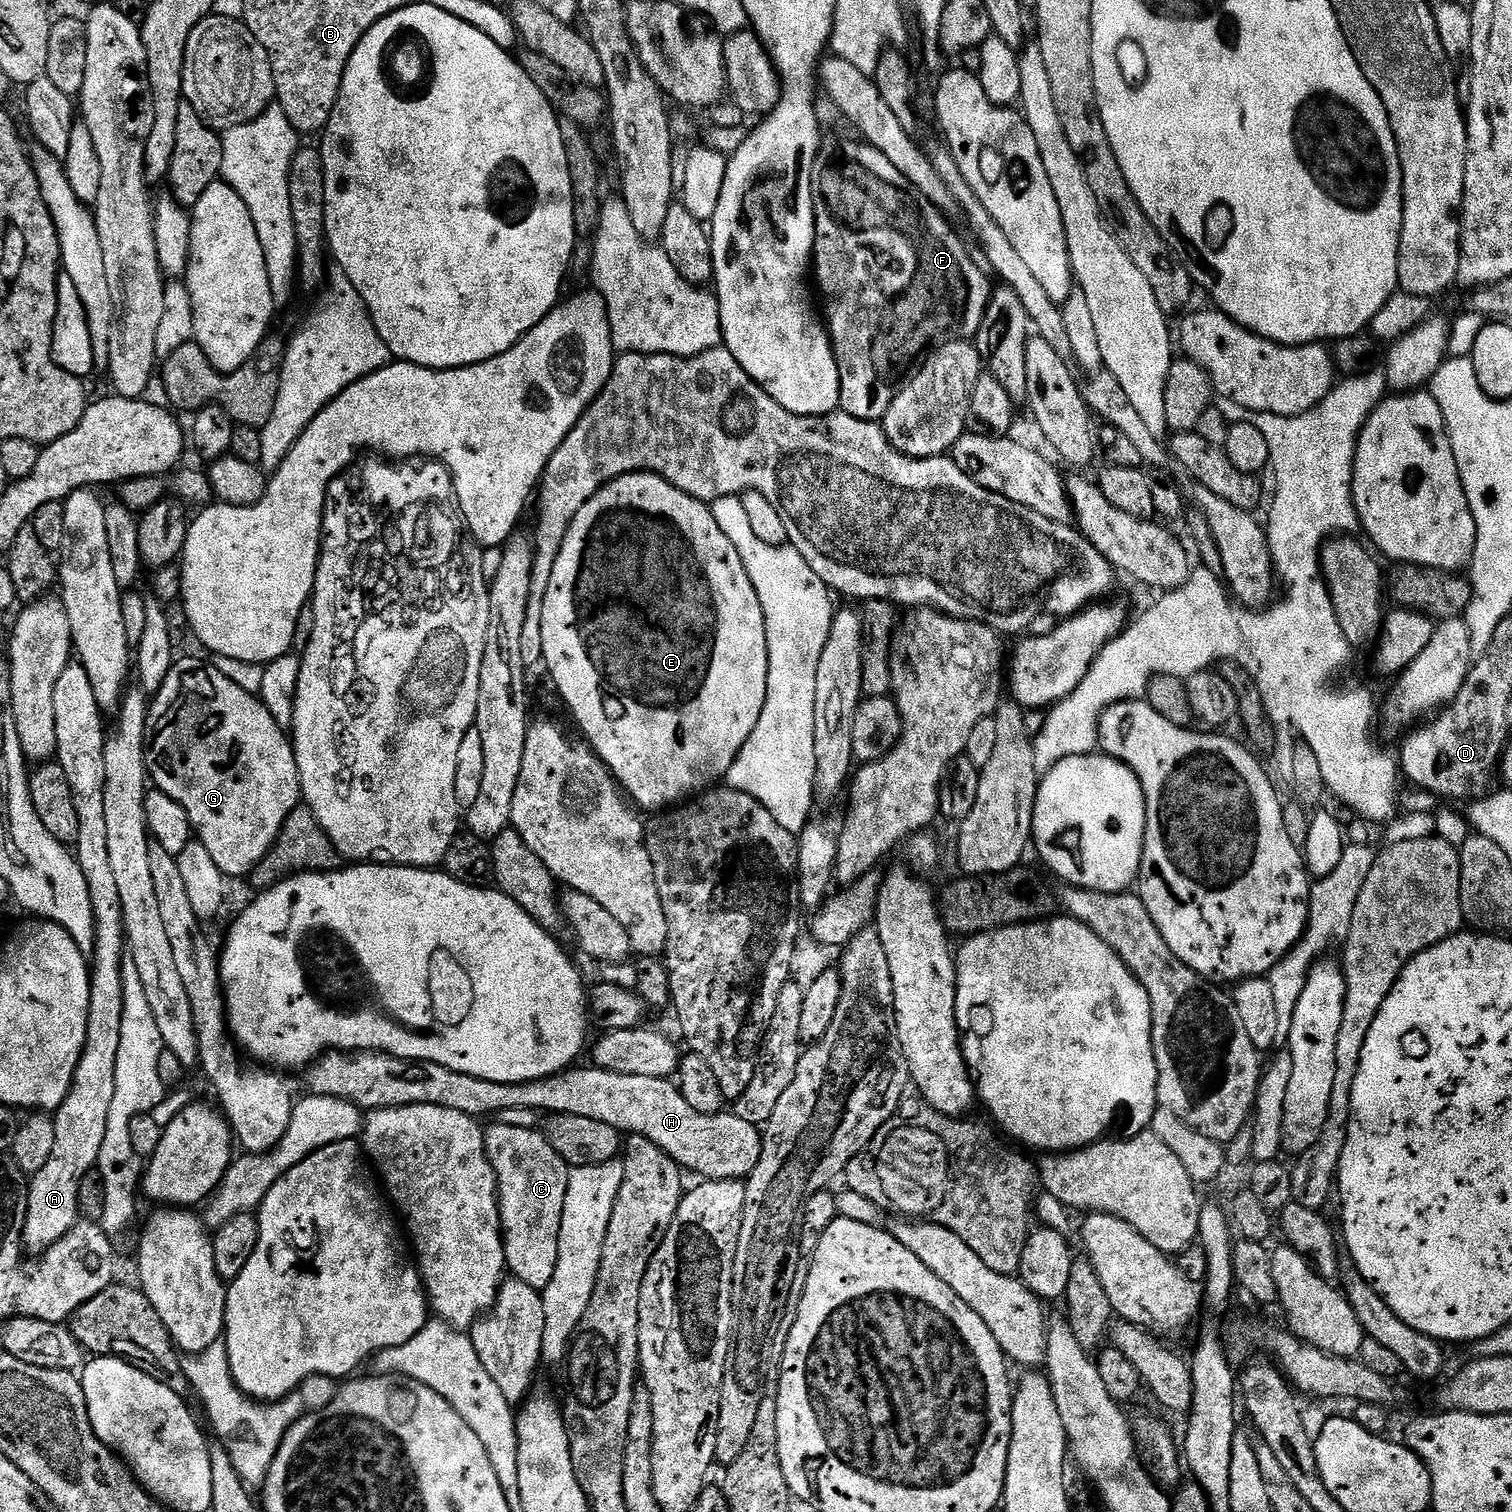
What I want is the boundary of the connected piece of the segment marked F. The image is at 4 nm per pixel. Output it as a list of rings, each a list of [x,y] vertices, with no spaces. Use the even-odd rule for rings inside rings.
[[[844,140],[841,144],[825,143],[821,147],[814,162],[812,171],[812,197],[816,207],[816,241],[812,247],[812,259],[814,261],[814,276],[820,279],[820,292],[824,300],[832,304],[826,315],[826,327],[828,337],[832,340],[834,358],[838,362],[838,374],[840,375],[840,408],[846,414],[850,414],[859,420],[883,421],[886,410],[890,410],[890,402],[898,398],[900,388],[912,379],[913,375],[924,367],[924,363],[936,352],[936,350],[949,343],[953,338],[959,337],[964,324],[969,324],[972,330],[979,328],[984,311],[988,309],[990,295],[989,277],[971,260],[969,245],[960,241],[960,236],[948,225],[949,217],[941,212],[926,199],[882,154],[878,149],[867,142],[855,144],[852,140]]]

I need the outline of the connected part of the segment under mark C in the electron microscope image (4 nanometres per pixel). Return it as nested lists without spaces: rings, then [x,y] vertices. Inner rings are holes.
[[[497,1122],[489,1123],[484,1133],[484,1145],[486,1146],[486,1154],[490,1158],[490,1162],[494,1166],[494,1174],[498,1182],[498,1190],[500,1191],[500,1227],[504,1234],[504,1258],[506,1268],[515,1279],[526,1282],[526,1286],[542,1290],[546,1286],[550,1286],[550,1278],[554,1278],[554,1266],[558,1262],[558,1234],[562,1230],[562,1206],[566,1206],[566,1186],[568,1185],[568,1173],[570,1166],[565,1160],[556,1153],[554,1146],[550,1146],[547,1135],[543,1131],[532,1129],[518,1129],[515,1126],[506,1126]]]

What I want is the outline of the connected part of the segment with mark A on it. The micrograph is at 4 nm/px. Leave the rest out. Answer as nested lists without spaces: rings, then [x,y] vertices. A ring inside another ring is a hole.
[[[78,662],[68,663],[66,668],[62,670],[62,674],[58,677],[58,684],[54,686],[54,726],[58,730],[58,746],[56,747],[55,759],[62,766],[62,770],[66,770],[66,778],[70,781],[70,790],[74,790],[74,807],[78,810],[78,826],[80,827],[80,839],[78,841],[79,855],[81,857],[89,856],[90,859],[100,859],[100,864],[90,864],[90,862],[82,863],[82,874],[86,874],[86,886],[90,890],[90,902],[94,910],[94,918],[96,919],[96,947],[90,953],[90,968],[92,978],[92,993],[90,994],[90,1010],[88,1011],[88,1025],[86,1026],[86,1042],[82,1050],[82,1058],[78,1062],[78,1070],[74,1074],[74,1082],[72,1089],[68,1091],[68,1096],[62,1102],[62,1106],[57,1108],[54,1113],[56,1125],[54,1126],[54,1151],[50,1154],[50,1162],[46,1162],[46,1166],[42,1166],[42,1170],[38,1170],[31,1177],[28,1186],[28,1214],[24,1223],[24,1247],[29,1253],[37,1252],[43,1254],[49,1248],[54,1246],[54,1242],[58,1242],[69,1232],[78,1222],[80,1216],[80,1183],[82,1178],[86,1178],[88,1172],[93,1171],[100,1163],[100,1151],[102,1150],[102,1142],[108,1137],[108,1119],[110,1118],[110,1106],[114,1102],[114,1094],[116,1087],[114,1086],[114,1078],[116,1077],[116,1067],[118,1066],[118,1042],[122,1042],[122,1006],[124,1005],[124,987],[122,986],[122,972],[124,970],[124,962],[126,959],[126,937],[124,934],[124,915],[122,914],[122,898],[118,898],[118,882],[114,882],[114,870],[110,870],[108,863],[104,862],[108,859],[108,847],[106,846],[106,806],[104,805],[104,791],[106,790],[106,758],[104,757],[104,742],[106,739],[106,728],[104,732],[105,713],[101,712],[98,706],[98,698],[94,698],[94,689],[90,687],[90,678],[86,675],[86,670]]]

